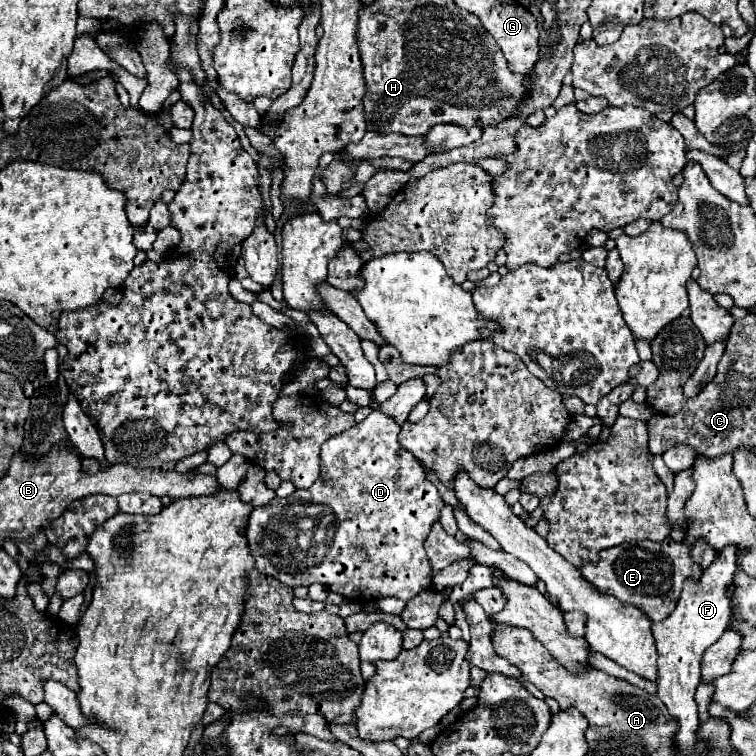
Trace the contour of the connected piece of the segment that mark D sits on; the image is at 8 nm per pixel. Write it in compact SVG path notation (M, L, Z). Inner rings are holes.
M371 411L365 421L325 441L321 447L321 475L311 489L297 489L285 499L275 497L249 515L247 537L255 567L287 587L321 583L329 591L361 603L379 601L383 597L409 601L419 591L431 587L433 569L425 555L423 541L439 521L443 499L437 487L427 481L417 459L397 443L399 429L391 417L385 417L381 411ZM283 513L299 513L295 539L283 541Z

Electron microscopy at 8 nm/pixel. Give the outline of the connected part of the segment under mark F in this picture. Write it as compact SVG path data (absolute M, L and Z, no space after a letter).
M725 549L719 553L717 559L703 571L701 579L693 583L691 579L685 581L681 599L675 611L661 623L653 623L653 637L659 651L659 679L657 679L657 695L667 705L669 713L679 721L679 733L675 735L675 747L683 755L693 755L697 743L697 727L699 727L699 711L695 703L695 687L701 681L701 657L707 647L717 641L731 621L729 599L727 599L727 585L733 581L737 571L737 551Z

